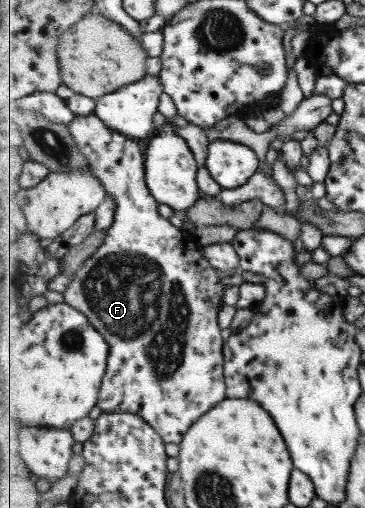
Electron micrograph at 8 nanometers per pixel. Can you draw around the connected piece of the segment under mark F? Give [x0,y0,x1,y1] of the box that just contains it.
[62,114,227,443]

